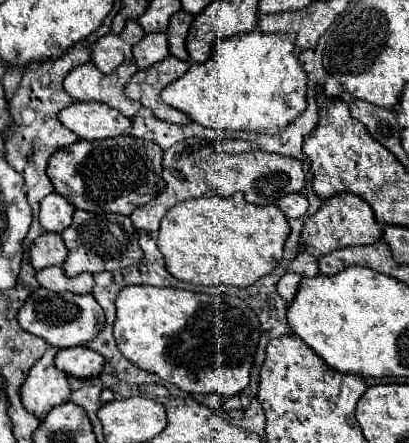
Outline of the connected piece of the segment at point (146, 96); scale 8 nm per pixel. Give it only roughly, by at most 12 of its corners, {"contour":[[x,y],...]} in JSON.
{"contour":[[168,56],[138,70],[124,94],[142,102],[164,122],[190,118],[160,100],[162,88],[178,80],[190,62]]}

